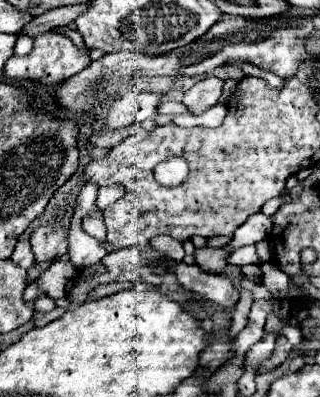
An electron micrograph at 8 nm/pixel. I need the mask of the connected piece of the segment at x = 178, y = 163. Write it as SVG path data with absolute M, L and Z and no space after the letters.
M173 157L173 159L167 159L163 163L159 163L155 167L155 179L165 185L165 187L175 187L175 185L181 185L181 181L185 181L189 173L189 167L183 159L179 157Z

